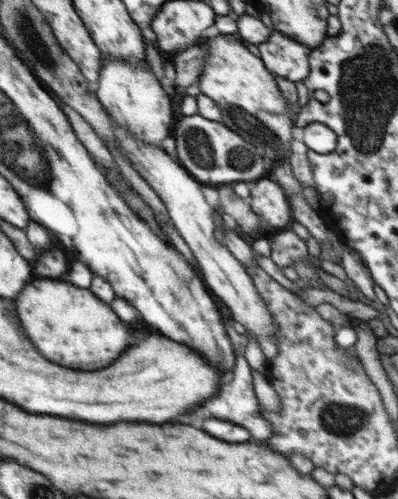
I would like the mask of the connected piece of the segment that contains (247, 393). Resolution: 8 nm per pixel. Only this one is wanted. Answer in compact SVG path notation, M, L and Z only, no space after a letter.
M235 349L236 356L236 370L232 374L232 380L228 384L222 384L220 386L220 392L204 402L204 406L198 406L196 410L184 414L186 418L200 418L200 416L214 416L214 418L222 418L222 420L228 420L228 422L234 422L234 424L240 424L244 426L252 436L256 438L268 438L271 437L272 429L270 423L258 412L258 402L256 402L255 388L253 387L253 374L251 373L250 365L246 362L243 353Z

